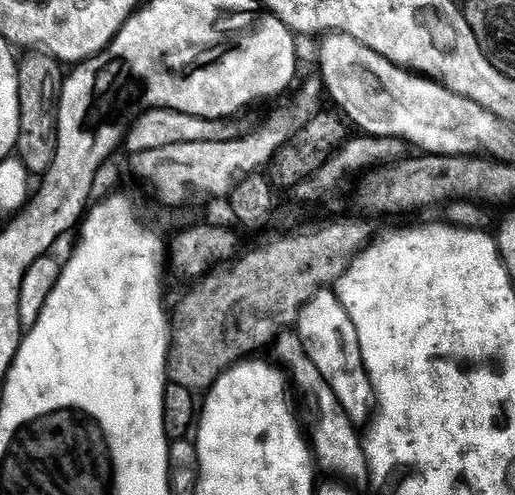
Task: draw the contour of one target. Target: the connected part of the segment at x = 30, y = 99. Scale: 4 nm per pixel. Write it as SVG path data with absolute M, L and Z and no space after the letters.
M30 53L26 60L18 63L18 96L20 97L20 133L16 148L17 158L21 159L27 172L45 173L54 156L58 136L58 93L64 79L64 71L58 60L50 55Z

